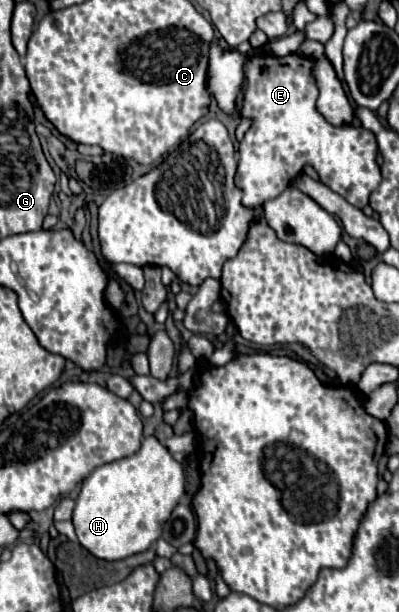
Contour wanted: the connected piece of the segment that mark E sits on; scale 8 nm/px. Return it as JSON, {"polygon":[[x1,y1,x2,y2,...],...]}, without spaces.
{"polygon":[[291,53,289,57,249,57,245,63,245,95,241,103,239,115,243,119,251,119,251,129,245,133,239,145,239,167,235,175,237,187,243,189,243,205,261,207,265,201,279,197,297,177,303,173,305,165,311,165,321,181,343,199,347,199,353,207,363,209,369,203,371,191,381,183,381,169,377,165,377,139,369,129,363,127,333,127,327,123,317,111,317,83,313,81,313,65,315,59]]}

